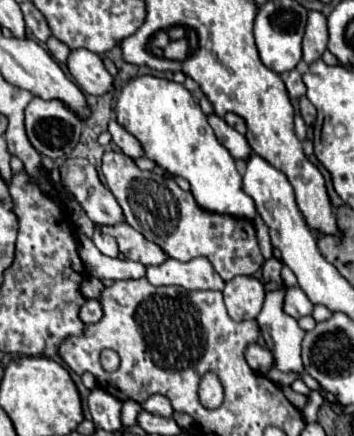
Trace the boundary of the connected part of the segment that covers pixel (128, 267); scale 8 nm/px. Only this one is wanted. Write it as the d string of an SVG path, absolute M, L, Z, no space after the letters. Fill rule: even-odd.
M77 230L77 240L79 240L79 256L89 276L95 276L101 280L127 280L127 278L145 276L145 266L141 262L103 256L97 250L97 246L79 230Z

